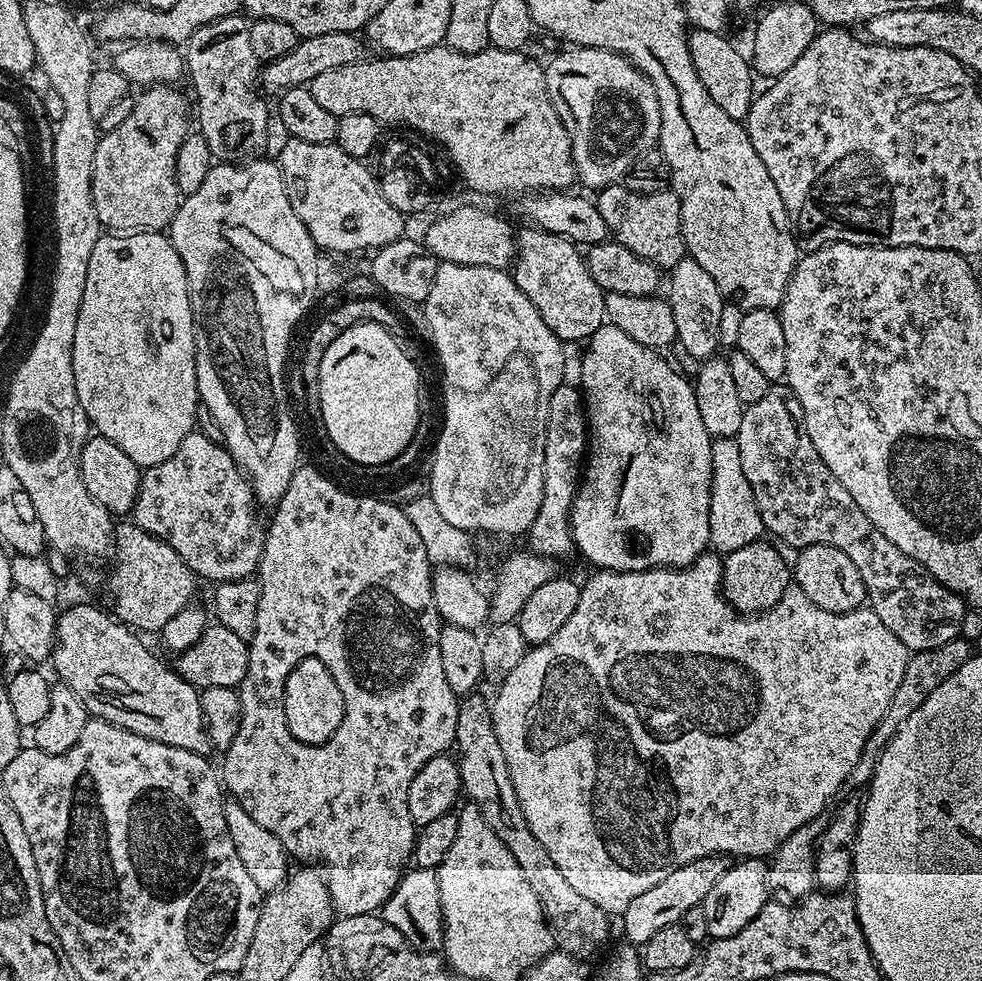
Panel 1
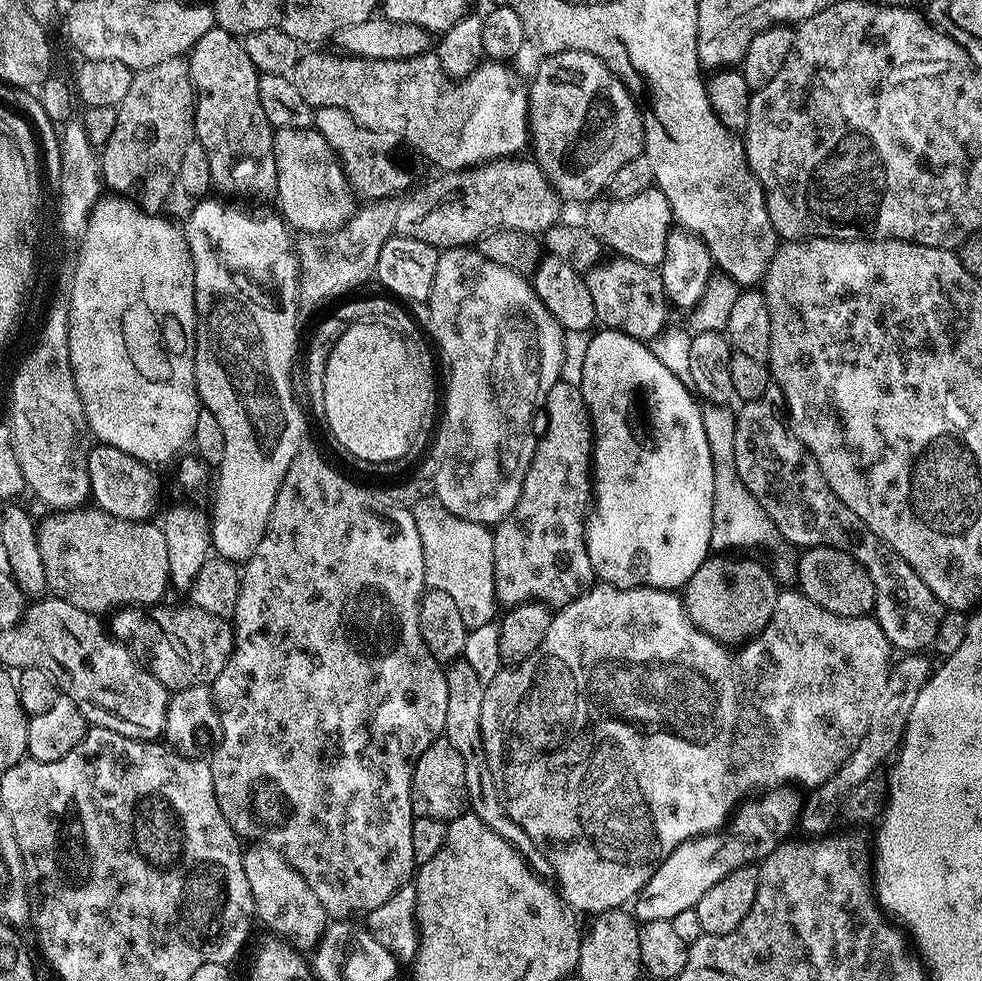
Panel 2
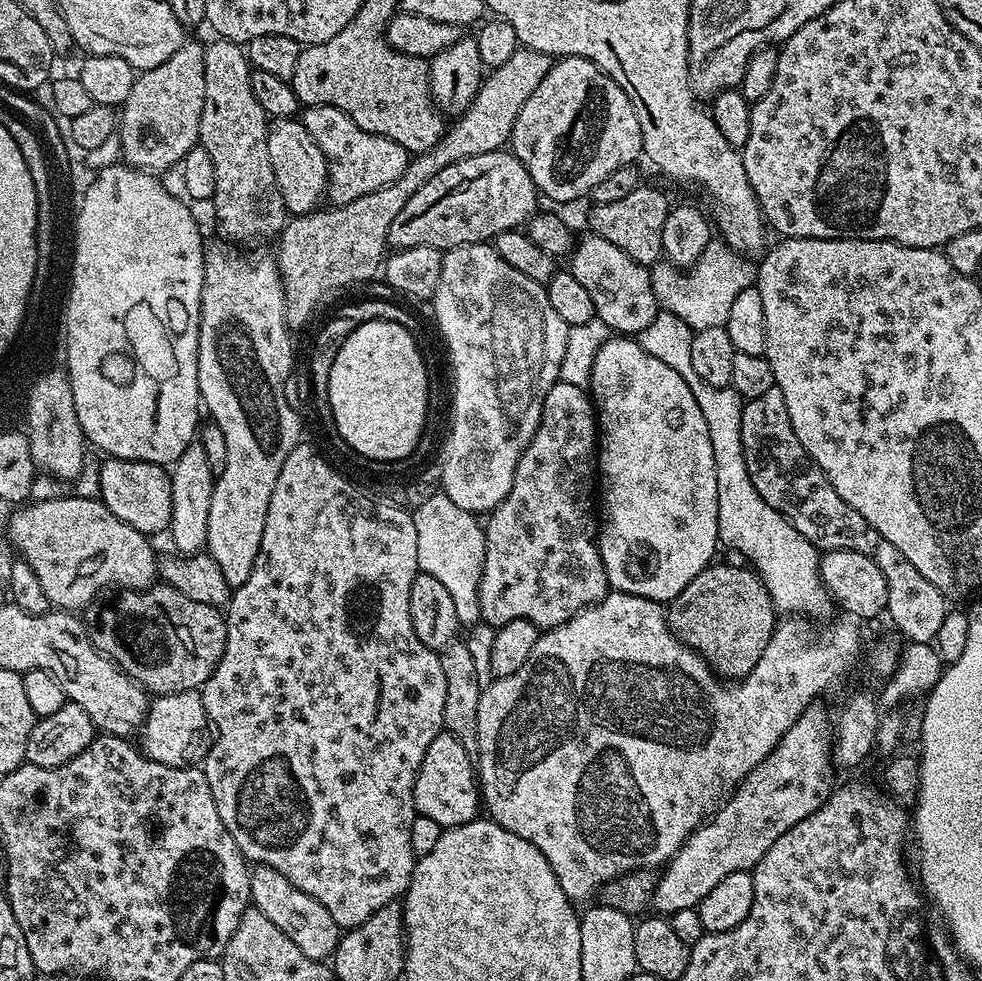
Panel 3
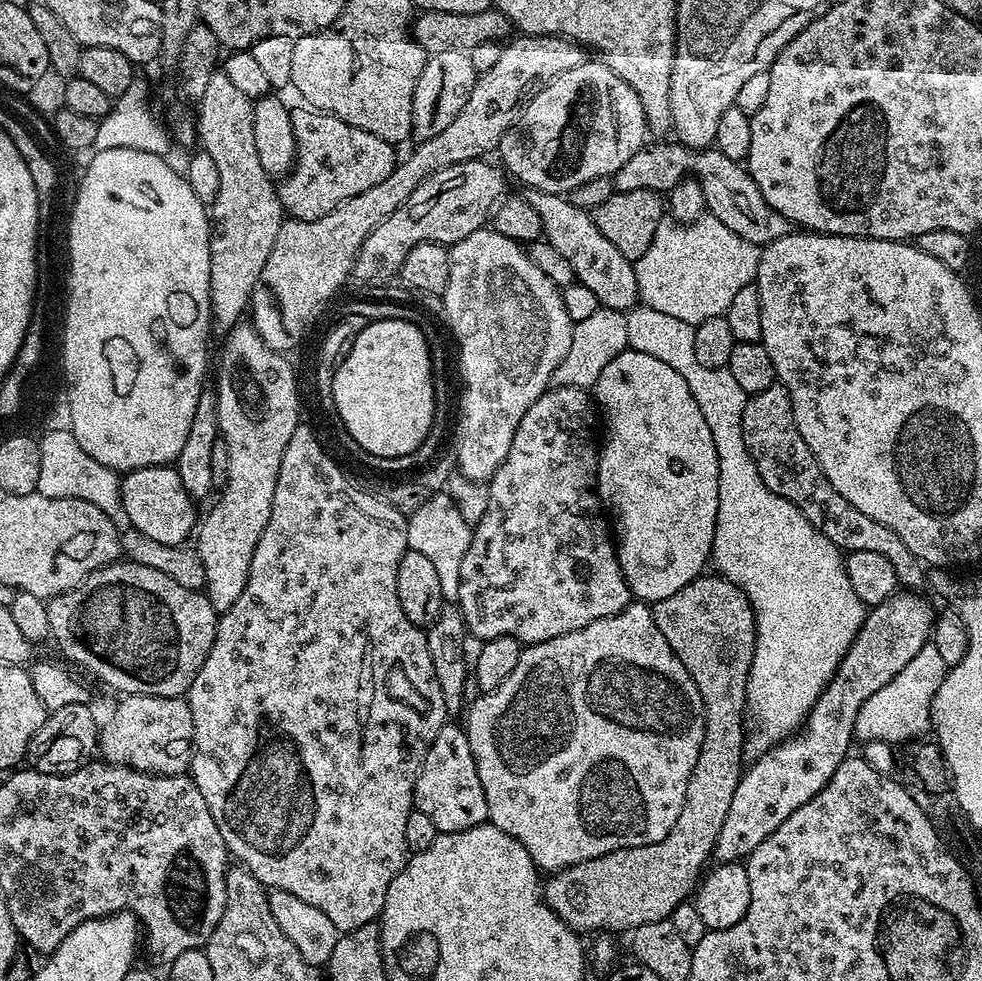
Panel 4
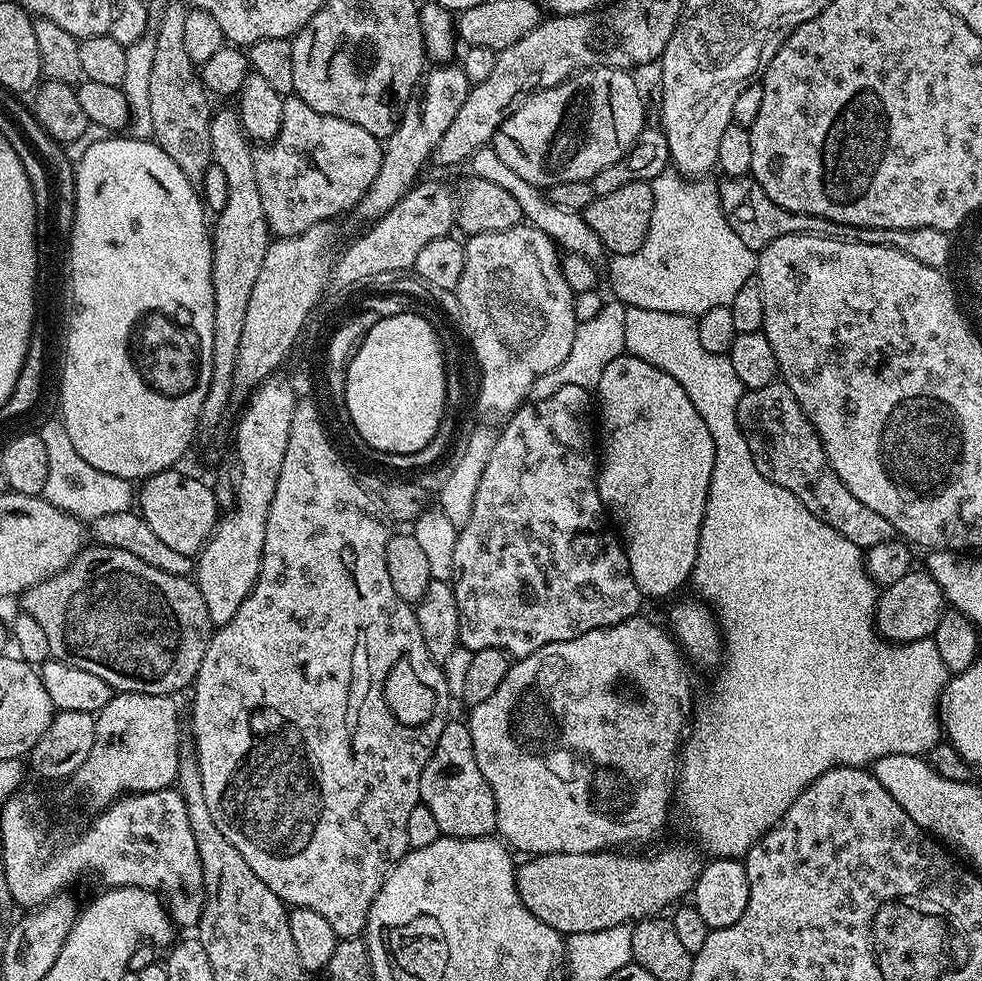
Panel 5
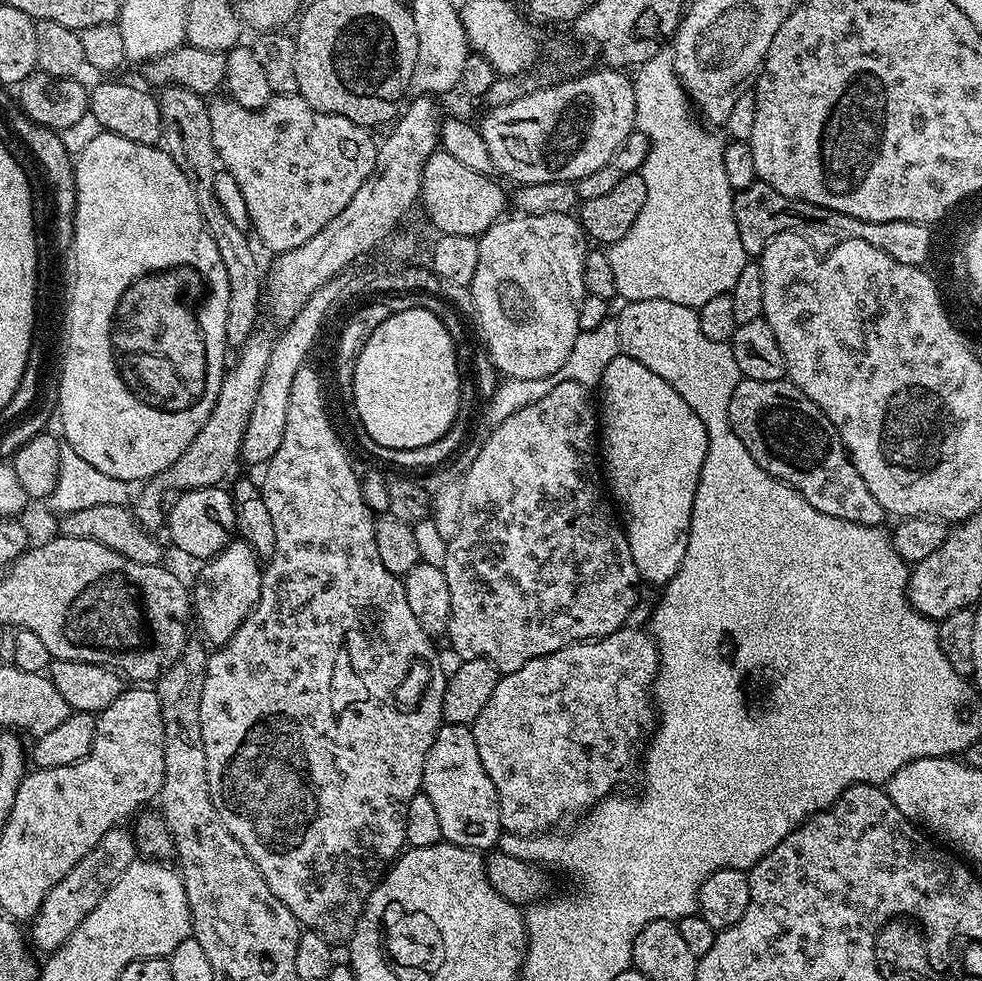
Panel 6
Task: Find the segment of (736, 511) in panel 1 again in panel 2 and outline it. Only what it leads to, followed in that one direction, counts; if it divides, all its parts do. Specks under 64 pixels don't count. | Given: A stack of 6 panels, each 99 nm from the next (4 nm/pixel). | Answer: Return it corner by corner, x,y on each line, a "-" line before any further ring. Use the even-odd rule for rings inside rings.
708,404
703,409
706,426
706,442
710,442
710,458
714,462
714,522
712,523
712,543
729,544
732,550
748,550
759,544
768,544
777,539
778,533
772,519
762,510
758,498
746,490
734,460
734,430
736,412
731,407

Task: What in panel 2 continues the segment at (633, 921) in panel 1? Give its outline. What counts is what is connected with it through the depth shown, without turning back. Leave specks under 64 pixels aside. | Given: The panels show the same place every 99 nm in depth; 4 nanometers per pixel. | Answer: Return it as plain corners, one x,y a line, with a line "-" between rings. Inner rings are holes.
764,795
768,796
741,803
726,830
710,832
707,836
696,836
693,840
679,844
656,867
644,889
636,895
635,919
640,922
671,921
674,914
682,914
682,910
695,908
702,894
706,894
710,886
722,882
726,874
734,874
734,870
763,862
778,845
785,843
789,839
788,831
797,827
802,803
800,804
796,796

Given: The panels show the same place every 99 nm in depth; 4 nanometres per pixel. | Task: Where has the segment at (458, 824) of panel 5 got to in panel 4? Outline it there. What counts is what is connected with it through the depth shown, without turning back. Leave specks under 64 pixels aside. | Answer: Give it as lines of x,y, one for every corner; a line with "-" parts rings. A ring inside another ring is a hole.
445,722
438,730
438,738
430,746
422,762
412,795
415,811
426,814
434,822
437,833
461,832
488,820
486,794
478,778
478,766
470,750
470,738
463,727

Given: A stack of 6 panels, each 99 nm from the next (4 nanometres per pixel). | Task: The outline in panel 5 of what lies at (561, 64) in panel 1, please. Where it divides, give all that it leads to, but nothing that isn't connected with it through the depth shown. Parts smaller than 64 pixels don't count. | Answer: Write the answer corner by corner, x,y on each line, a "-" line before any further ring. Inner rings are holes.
590,68
569,76
558,86
533,92
505,115
490,146
498,158
510,166
510,170
541,190
553,188
558,182
590,182
598,170
606,170
610,162
618,162
618,158
630,150
634,138
638,138
638,134
646,127
644,100
632,76
635,75
631,71
622,68

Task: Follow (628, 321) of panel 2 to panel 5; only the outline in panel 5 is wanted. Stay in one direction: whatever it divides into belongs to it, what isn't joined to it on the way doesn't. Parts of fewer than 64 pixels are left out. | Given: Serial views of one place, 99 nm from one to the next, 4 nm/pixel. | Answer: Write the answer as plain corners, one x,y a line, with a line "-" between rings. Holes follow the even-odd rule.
491,146
478,149
471,158
470,167
472,167
471,175
475,179
494,182
494,186
499,186
501,190
507,190
514,198
518,198
518,206
522,210
524,220
533,228
542,230
542,234
550,237
556,243
557,249
582,254
582,258
588,258
593,262
599,261
599,256
605,255
602,242
598,242
598,234
594,234
594,230
590,230
590,226
586,226
581,213
567,212
562,210
562,206
554,206
554,202
550,202
541,189
526,182
526,178
522,178
514,170
510,170
510,166
506,166
506,162
502,162
502,158
498,158
498,154

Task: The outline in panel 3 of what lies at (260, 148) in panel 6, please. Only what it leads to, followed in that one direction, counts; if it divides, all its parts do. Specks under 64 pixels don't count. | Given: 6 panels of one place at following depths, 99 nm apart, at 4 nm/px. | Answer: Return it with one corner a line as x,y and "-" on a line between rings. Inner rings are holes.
313,104
305,107
302,119
306,130
310,130
318,150
322,150
328,163
326,196
329,201
333,200
331,202
333,205
349,204
354,202
354,198
362,198
402,178
410,159
410,153
402,146
398,146
398,142
362,130
358,122
354,122
349,116
342,114
342,110
334,106

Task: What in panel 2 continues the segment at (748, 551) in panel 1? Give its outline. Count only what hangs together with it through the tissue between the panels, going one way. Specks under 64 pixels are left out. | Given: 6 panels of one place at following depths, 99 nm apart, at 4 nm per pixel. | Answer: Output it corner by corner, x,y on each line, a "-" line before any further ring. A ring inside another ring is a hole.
728,554
732,556
709,555
707,560
698,566
694,578
683,589
682,596
685,600
690,618
706,634
710,634
721,644
740,646
757,637
763,632
764,627
772,621
776,609
776,599
782,594
781,585
774,575
773,569
768,568
760,560
747,560
744,554

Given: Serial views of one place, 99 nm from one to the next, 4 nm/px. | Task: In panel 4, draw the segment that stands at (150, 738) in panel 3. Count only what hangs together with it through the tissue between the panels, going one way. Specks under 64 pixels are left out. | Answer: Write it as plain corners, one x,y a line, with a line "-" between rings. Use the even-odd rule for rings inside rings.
124,696
121,701
99,729
99,755
107,763
126,764
155,776
185,775
192,763
194,747
194,718
187,699
184,696

